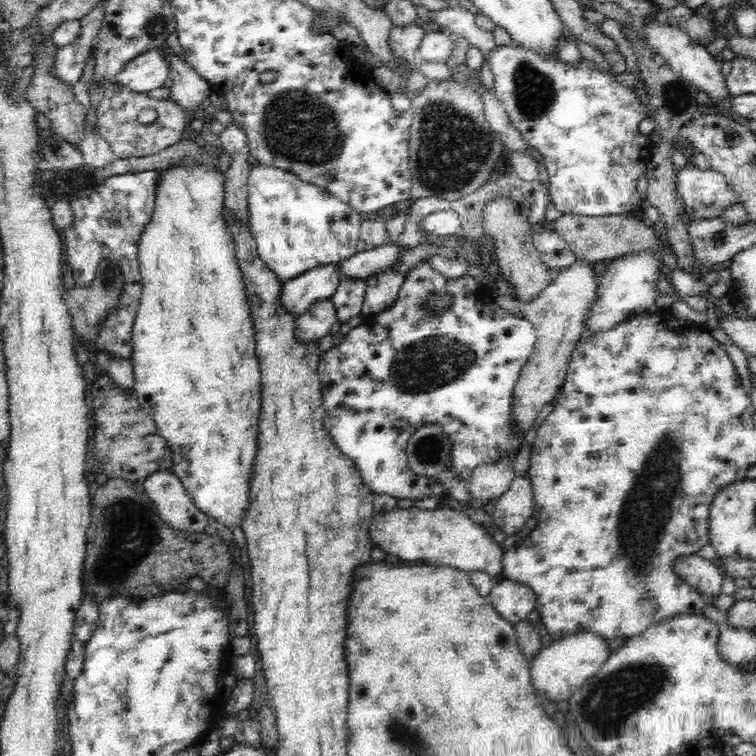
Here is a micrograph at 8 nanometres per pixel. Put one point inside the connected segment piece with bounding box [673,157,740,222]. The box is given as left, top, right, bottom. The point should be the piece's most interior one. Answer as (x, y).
(705, 194)

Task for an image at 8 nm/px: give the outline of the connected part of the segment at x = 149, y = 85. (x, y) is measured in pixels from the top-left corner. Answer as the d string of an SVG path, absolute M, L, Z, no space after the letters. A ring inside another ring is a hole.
M156 47L130 59L122 70L115 74L113 82L134 93L147 93L164 86L169 72L166 49Z

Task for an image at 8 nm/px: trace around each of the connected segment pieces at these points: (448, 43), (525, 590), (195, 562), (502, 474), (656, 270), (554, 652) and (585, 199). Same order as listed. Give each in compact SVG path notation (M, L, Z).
M428 29L417 50L418 61L446 64L455 48L454 38L441 29Z
M506 578L493 586L489 598L498 615L512 624L526 621L537 604L536 593L530 587Z
M121 478L108 479L94 490L91 503L90 542L86 543L86 564L83 564L81 577L85 598L90 595L94 602L98 602L98 606L104 600L117 597L136 601L152 599L152 596L177 590L179 584L189 582L195 576L216 589L223 589L226 580L230 580L233 561L227 545L222 543L220 537L206 531L190 532L172 528L158 516L154 503L146 496L141 485Z
M500 458L492 464L480 464L468 478L470 501L496 500L511 485L514 474L513 458Z
M652 252L626 254L620 259L606 262L606 272L598 278L596 298L590 308L590 314L586 314L584 330L594 333L605 331L640 312L651 314L657 312L660 308L656 305L656 297L660 292L656 291L656 284L658 284L658 278L665 272L663 262Z
M580 632L556 639L530 659L532 688L536 689L540 700L568 700L582 683L600 671L606 660L609 660L610 654L608 642L592 632Z
M514 44L496 45L489 52L488 66L490 66L490 72L494 74L494 93L500 99L500 102L502 102L512 125L520 132L522 139L526 141L526 145L530 147L530 150L538 154L546 165L548 176L550 177L549 194L551 195L552 205L555 206L556 209L562 212L562 214L612 216L624 215L630 212L630 210L634 210L634 208L643 205L643 201L637 190L637 183L640 176L647 171L649 166L654 137L641 134L639 128L642 120L649 116L648 108L642 104L632 89L626 87L626 85L622 85L622 83L616 79L616 75L614 75L612 70L610 70L609 73L600 70L596 64L593 64L584 57L577 63L566 63L566 61L562 61L560 57L552 57L552 55L548 55L548 53L538 53L538 51L526 49Z

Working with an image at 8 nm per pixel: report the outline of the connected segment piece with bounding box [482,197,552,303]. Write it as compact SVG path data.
M499 197L484 207L484 231L486 235L494 238L498 265L505 279L512 284L515 299L520 302L532 302L546 288L552 280L549 277L548 267L542 263L538 250L534 246L533 236L536 228L532 227L529 220L522 216L516 203Z

